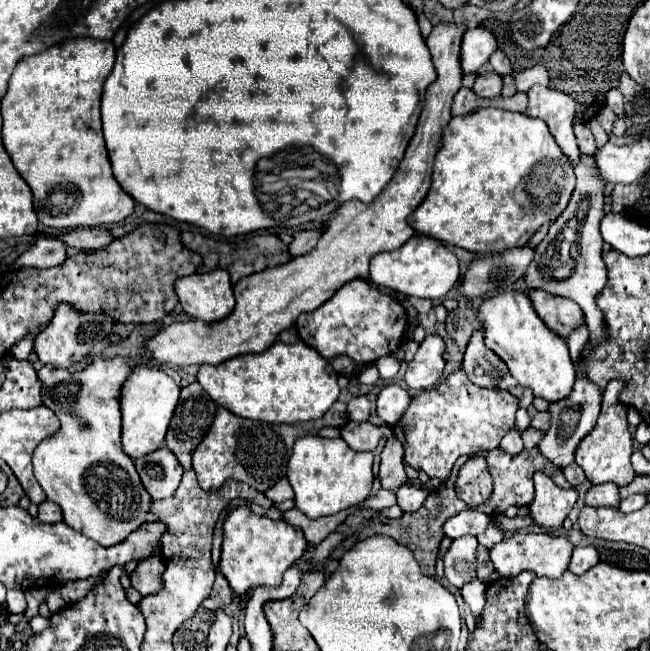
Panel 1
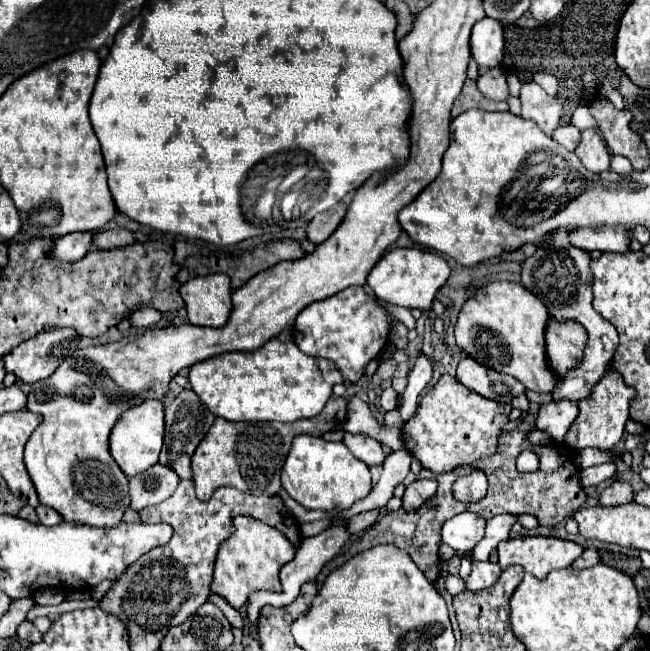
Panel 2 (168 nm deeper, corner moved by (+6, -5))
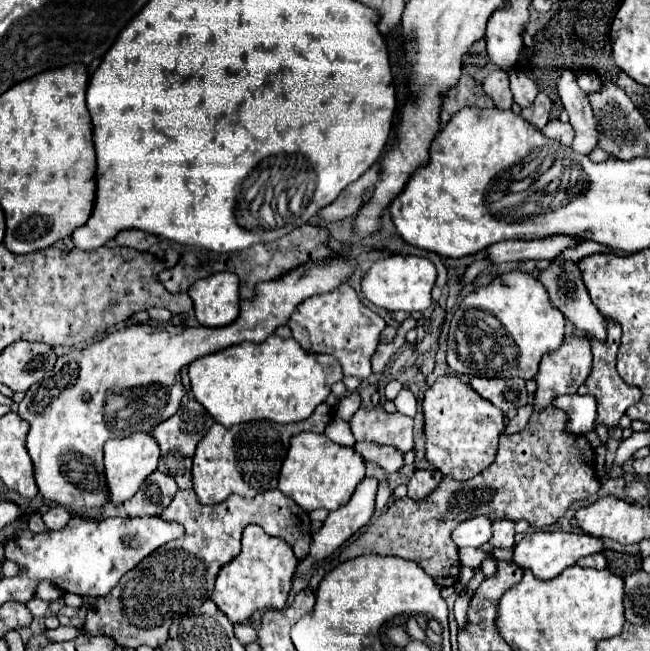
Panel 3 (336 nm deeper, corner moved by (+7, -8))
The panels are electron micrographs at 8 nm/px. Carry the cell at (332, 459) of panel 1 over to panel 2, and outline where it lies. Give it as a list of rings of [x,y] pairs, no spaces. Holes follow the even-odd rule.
[[[298,435],[282,469],[282,487],[288,495],[306,509],[348,509],[358,499],[364,499],[370,489],[370,471],[364,461],[358,461],[342,443],[332,443],[322,437]]]

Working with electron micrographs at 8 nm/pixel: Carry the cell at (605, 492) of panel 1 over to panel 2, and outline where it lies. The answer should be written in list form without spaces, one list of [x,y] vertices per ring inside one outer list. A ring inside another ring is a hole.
[[[614,481],[610,487],[606,487],[600,493],[598,499],[600,499],[600,505],[604,505],[604,507],[618,507],[618,505],[624,505],[624,501],[630,501],[630,497],[634,497],[632,487],[626,483]]]

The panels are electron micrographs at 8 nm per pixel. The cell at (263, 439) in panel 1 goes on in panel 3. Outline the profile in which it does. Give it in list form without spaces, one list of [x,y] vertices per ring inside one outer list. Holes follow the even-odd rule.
[[[319,404],[319,408],[307,420],[293,424],[275,424],[269,420],[257,424],[241,424],[233,428],[213,424],[213,428],[197,444],[193,456],[191,473],[195,494],[203,504],[219,504],[231,494],[255,498],[261,492],[275,490],[281,464],[287,456],[289,438],[307,430],[321,434],[331,416],[331,406]]]

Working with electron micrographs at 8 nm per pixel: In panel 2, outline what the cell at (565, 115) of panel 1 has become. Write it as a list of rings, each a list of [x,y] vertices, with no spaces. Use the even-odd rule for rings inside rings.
[[[534,81],[522,85],[520,101],[522,101],[522,117],[536,121],[546,135],[552,135],[564,113],[562,101],[558,97],[548,95]]]

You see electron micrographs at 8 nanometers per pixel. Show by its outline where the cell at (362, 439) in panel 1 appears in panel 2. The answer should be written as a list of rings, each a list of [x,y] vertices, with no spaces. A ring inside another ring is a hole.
[[[344,433],[342,443],[350,449],[350,453],[354,457],[358,457],[360,461],[364,461],[366,465],[376,465],[384,461],[384,453],[378,441],[366,437],[366,435],[354,435],[354,433]]]

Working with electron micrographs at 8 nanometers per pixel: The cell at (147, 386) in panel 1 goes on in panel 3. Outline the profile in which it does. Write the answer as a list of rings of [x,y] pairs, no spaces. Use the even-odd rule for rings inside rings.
[[[133,434],[121,440],[107,440],[105,442],[105,480],[109,488],[111,504],[123,504],[129,500],[143,484],[143,480],[157,470],[159,462],[159,448],[151,434]]]

